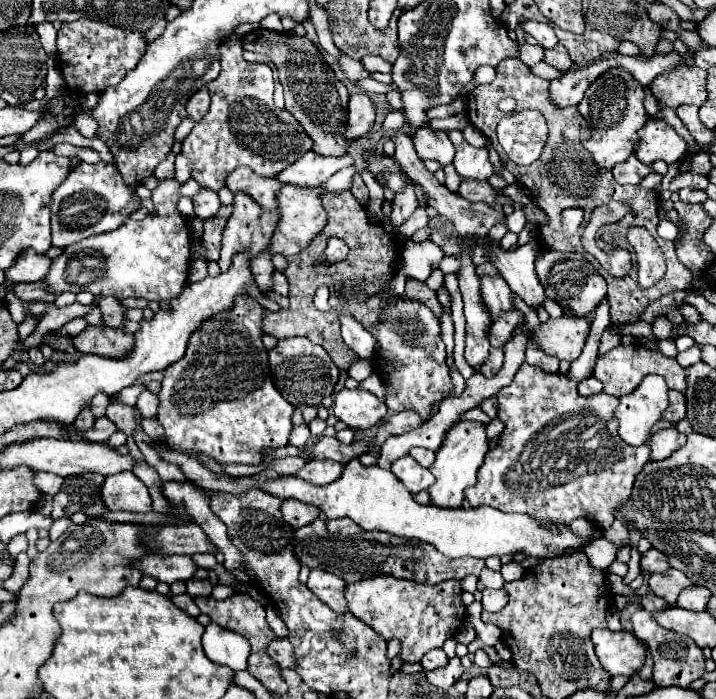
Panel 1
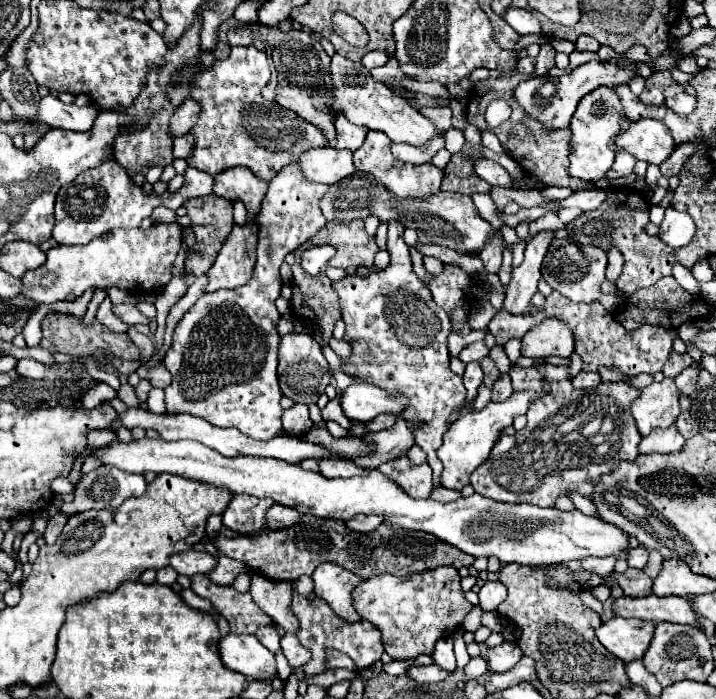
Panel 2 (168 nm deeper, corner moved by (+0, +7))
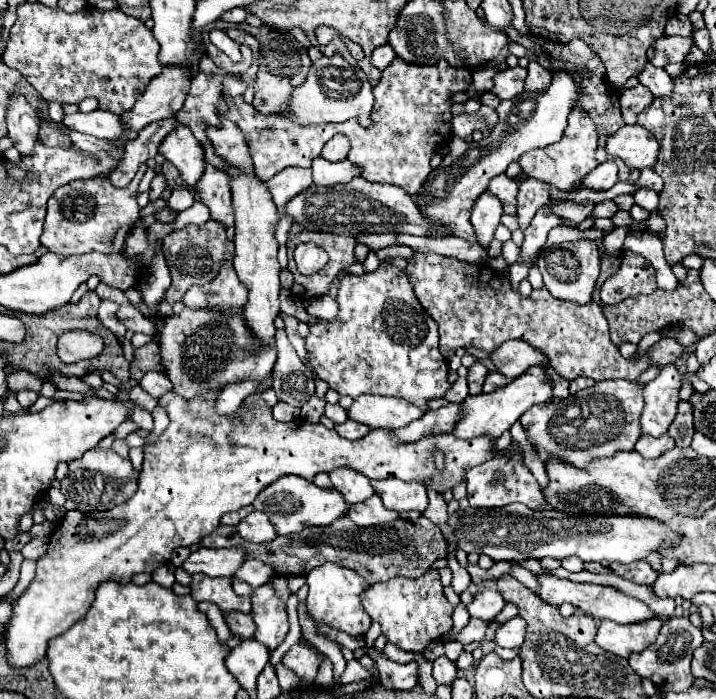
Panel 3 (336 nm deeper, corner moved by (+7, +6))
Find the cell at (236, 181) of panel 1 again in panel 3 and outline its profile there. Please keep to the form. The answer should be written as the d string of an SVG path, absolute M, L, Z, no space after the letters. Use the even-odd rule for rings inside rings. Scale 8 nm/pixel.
M207 165L205 173L201 175L201 181L197 183L195 193L201 197L201 203L205 203L211 209L211 219L221 221L225 227L233 225L231 187L225 171Z

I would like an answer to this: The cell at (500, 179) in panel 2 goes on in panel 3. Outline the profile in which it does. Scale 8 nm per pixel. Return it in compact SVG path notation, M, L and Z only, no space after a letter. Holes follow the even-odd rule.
M503 173L503 175L495 177L495 179L489 183L489 191L491 191L495 197L499 197L499 201L503 203L503 211L505 211L507 215L517 215L517 193L519 193L517 181L505 177L505 173Z

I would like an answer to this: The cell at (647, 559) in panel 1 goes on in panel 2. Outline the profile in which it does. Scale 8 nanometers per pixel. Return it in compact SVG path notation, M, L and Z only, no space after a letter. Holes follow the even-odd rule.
M638 546L638 548L632 548L630 550L630 554L628 554L628 566L630 568L646 568L646 564L648 564L648 550L644 548L644 546Z

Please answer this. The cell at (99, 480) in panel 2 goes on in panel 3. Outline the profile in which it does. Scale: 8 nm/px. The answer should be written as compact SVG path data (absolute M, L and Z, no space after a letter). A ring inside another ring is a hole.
M91 449L81 459L69 463L69 473L61 479L61 493L67 497L65 509L77 509L81 513L107 511L127 501L137 491L139 473L129 459L119 457L113 449ZM75 473L75 475L73 475Z

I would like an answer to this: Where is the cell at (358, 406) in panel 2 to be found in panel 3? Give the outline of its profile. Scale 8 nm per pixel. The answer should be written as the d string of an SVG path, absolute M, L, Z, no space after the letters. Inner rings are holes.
M361 395L349 409L349 419L369 429L399 429L423 415L423 409L417 409L405 399L379 395Z

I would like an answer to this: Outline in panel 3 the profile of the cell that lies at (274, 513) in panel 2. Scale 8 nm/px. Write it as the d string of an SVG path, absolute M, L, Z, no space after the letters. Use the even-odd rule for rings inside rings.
M253 511L249 513L239 525L237 525L237 533L245 539L245 541L253 541L253 543L265 543L265 541L273 541L275 529L269 523L267 515L261 511Z

